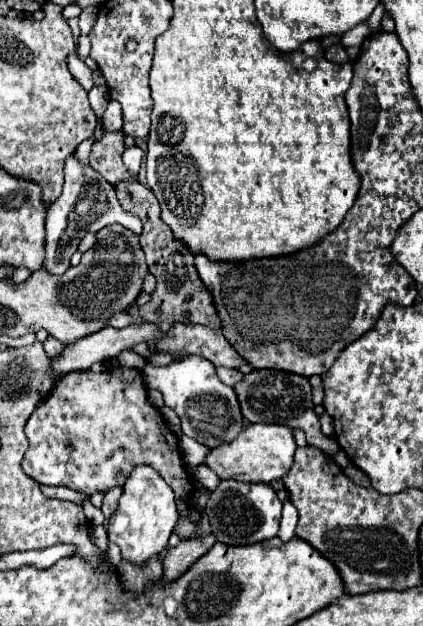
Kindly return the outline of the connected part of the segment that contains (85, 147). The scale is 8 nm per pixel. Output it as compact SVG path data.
M91 136L87 140L83 141L76 149L75 156L84 165L89 165L89 155L92 145L94 143L94 136Z

